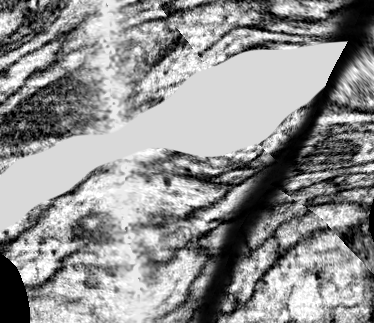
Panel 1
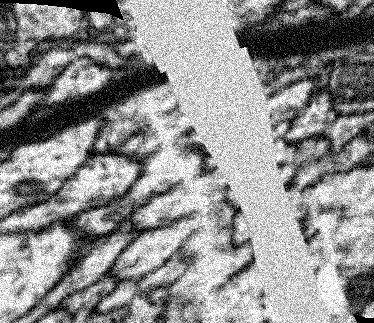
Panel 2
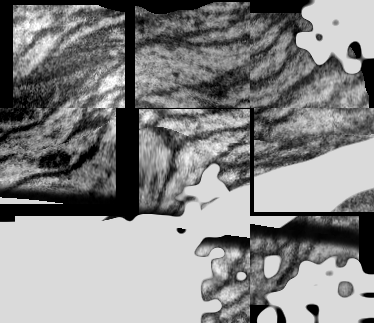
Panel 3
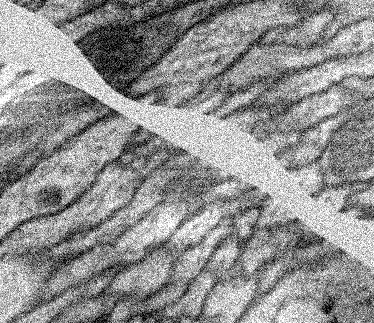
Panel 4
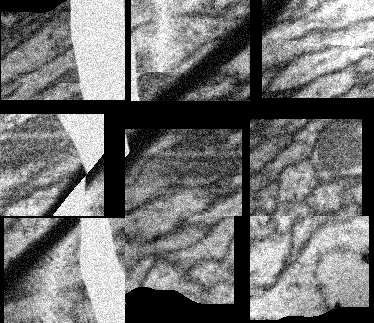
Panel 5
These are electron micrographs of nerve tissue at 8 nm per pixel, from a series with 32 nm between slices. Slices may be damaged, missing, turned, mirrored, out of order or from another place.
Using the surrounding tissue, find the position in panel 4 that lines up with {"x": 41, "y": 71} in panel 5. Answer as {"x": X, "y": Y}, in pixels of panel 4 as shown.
{"x": 76, "y": 23}

